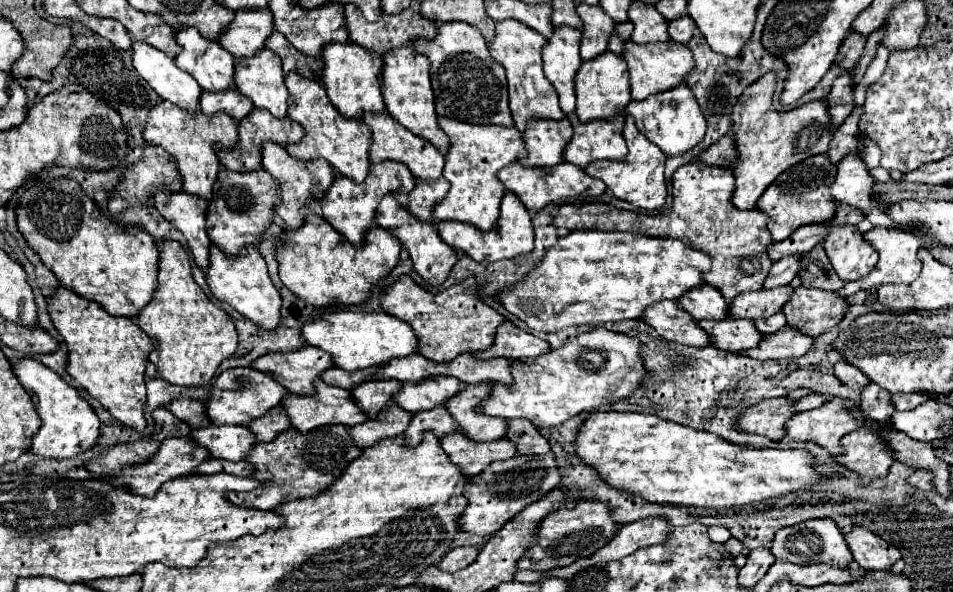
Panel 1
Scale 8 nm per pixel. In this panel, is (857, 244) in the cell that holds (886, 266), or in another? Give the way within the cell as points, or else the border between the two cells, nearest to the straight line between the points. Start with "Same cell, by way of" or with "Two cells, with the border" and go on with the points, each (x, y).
Two cells, with the border (846, 282), (867, 276), (877, 264), (879, 254), (873, 247), (873, 244), (867, 241), (866, 237), (863, 237), (864, 234)

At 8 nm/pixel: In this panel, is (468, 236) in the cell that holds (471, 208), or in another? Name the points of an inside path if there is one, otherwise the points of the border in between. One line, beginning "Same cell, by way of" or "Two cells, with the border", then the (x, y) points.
Two cells, with the border (437, 221), (460, 221), (484, 232), (491, 231), (498, 223), (501, 202), (507, 191)

